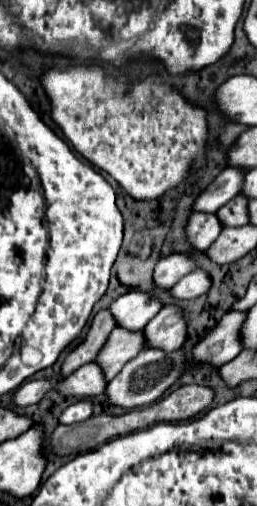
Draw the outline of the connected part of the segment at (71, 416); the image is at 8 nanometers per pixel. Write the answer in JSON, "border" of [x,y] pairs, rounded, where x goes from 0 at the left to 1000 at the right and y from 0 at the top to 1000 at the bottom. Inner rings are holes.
{"border":[[[307,791],[292,798],[276,798],[237,822],[230,822],[230,834],[237,838],[292,838],[292,834],[323,834],[354,822],[354,794],[339,791]]]}

